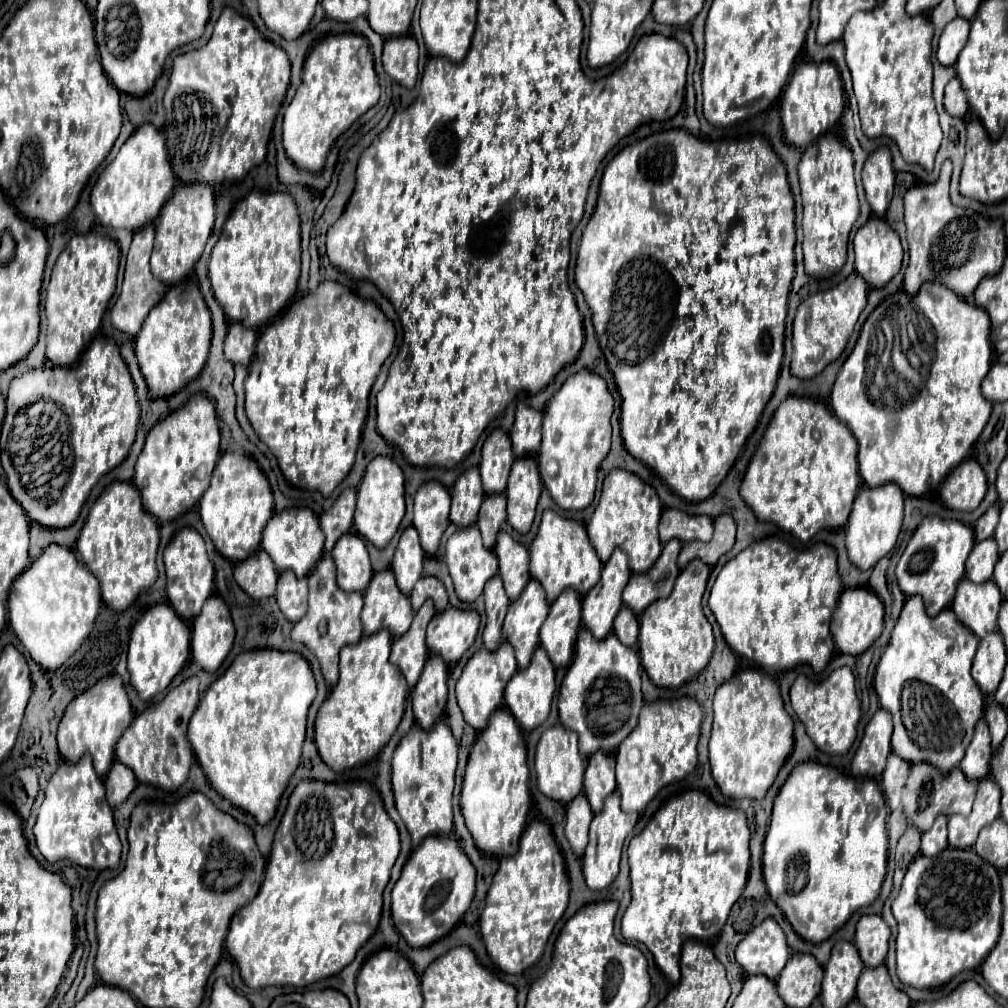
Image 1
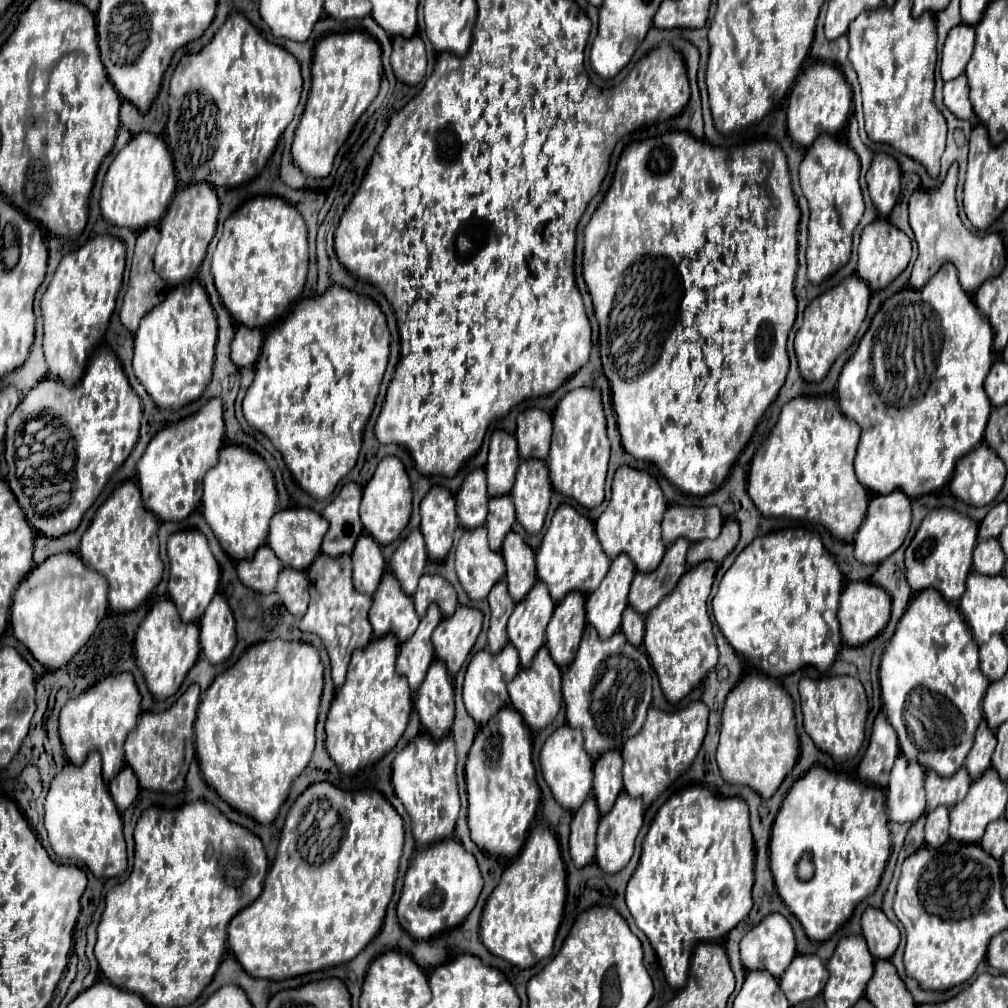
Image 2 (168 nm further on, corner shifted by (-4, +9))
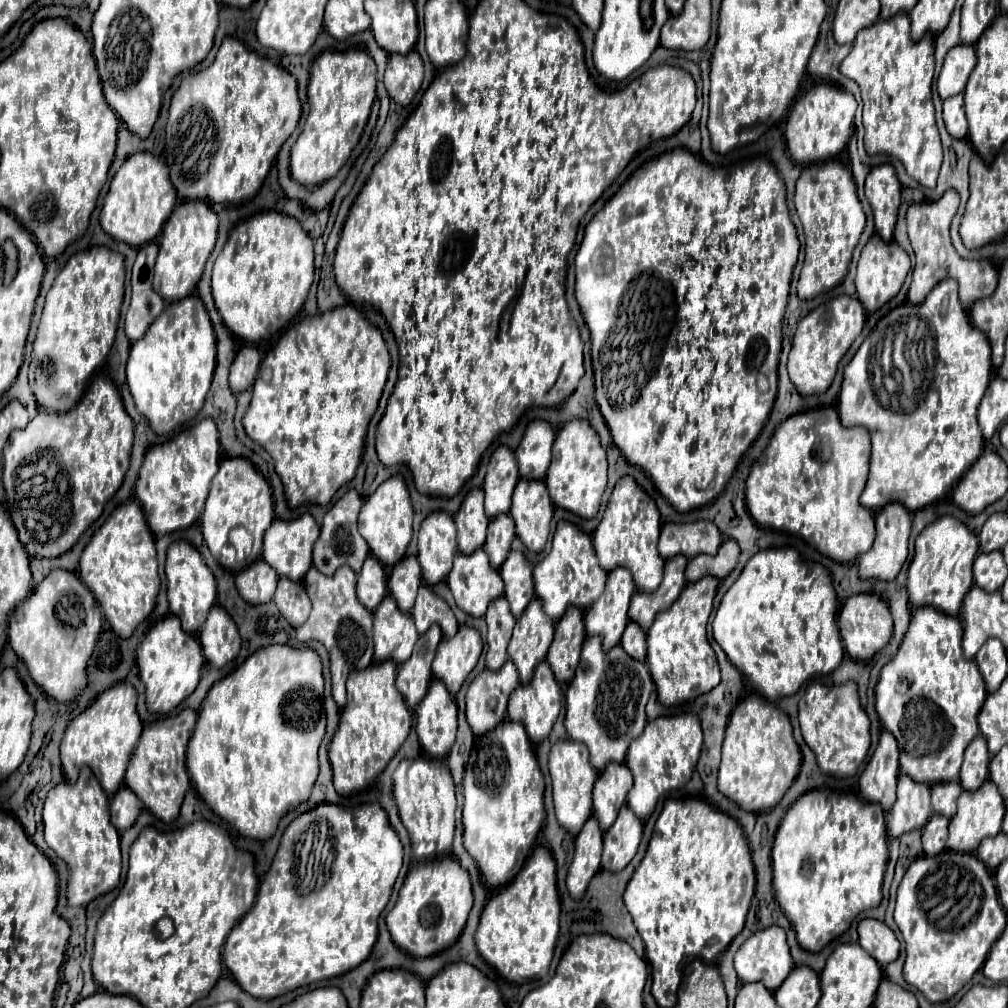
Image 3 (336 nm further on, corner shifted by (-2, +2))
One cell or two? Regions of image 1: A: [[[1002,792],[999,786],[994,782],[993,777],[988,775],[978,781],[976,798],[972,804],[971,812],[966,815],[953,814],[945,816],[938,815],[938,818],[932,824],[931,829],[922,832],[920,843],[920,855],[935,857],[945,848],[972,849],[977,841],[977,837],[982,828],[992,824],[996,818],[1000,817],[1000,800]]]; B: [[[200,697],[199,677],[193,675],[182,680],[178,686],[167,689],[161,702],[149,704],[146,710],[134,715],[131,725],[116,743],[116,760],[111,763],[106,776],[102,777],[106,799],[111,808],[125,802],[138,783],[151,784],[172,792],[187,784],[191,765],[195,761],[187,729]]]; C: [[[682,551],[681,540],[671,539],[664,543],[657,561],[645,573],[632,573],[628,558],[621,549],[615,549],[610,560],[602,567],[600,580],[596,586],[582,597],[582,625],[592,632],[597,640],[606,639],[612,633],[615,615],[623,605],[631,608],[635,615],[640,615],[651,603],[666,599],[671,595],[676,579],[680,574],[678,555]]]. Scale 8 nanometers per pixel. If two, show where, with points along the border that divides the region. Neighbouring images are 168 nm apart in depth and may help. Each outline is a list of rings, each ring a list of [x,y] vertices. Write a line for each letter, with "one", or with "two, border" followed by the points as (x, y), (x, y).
A: two, border (948, 817), (947, 843), (949, 846)
B: two, border (116, 760), (118, 759), (124, 763), (134, 773), (135, 779), (138, 782)
C: two, border (632, 573), (621, 593), (623, 604)

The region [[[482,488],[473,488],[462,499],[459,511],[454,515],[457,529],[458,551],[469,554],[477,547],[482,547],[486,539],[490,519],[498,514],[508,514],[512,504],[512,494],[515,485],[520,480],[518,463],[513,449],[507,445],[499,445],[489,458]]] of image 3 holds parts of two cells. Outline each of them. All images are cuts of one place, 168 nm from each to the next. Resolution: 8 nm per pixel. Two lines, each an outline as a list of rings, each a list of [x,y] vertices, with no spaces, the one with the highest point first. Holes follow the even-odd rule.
[[[499,445],[489,458],[482,490],[484,511],[489,519],[508,514],[515,485],[520,480],[518,463],[513,449]]]
[[[473,488],[462,499],[459,511],[454,515],[457,529],[458,551],[469,554],[482,547],[486,539],[490,519],[484,511],[484,492]]]

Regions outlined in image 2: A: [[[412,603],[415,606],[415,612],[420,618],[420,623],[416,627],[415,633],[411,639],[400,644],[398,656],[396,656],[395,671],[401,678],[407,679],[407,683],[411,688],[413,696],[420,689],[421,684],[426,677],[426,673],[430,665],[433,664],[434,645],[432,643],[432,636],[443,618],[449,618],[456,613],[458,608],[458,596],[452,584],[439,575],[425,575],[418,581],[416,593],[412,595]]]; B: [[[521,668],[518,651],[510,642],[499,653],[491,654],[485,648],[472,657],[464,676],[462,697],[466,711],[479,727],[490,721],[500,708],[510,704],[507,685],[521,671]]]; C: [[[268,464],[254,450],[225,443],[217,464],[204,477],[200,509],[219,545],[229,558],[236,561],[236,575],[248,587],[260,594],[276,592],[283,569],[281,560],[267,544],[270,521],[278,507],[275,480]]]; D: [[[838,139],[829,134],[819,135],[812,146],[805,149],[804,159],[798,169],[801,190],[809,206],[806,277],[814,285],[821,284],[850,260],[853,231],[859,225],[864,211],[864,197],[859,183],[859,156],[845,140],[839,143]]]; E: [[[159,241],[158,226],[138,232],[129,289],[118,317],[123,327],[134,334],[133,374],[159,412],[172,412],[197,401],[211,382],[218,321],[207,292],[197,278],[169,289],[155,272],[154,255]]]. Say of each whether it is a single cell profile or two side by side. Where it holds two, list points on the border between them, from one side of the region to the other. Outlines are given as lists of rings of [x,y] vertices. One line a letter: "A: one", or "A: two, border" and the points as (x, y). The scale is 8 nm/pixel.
A: two, border (444, 617), (434, 602), (420, 618)
B: one
C: two, border (266, 544), (264, 543), (252, 554), (236, 562)
D: one
E: two, border (169, 289), (164, 299), (142, 317), (136, 331), (133, 333)

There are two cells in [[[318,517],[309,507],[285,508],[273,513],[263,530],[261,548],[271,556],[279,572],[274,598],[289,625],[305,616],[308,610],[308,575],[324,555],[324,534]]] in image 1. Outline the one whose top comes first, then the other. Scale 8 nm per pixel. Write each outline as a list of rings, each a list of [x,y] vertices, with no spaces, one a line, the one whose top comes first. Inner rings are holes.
[[[290,507],[273,513],[263,530],[261,548],[271,556],[278,572],[292,570],[295,576],[308,577],[317,565],[324,555],[324,534],[318,517],[309,507]]]
[[[292,570],[280,571],[274,598],[284,619],[293,625],[308,610],[308,577],[295,576]]]

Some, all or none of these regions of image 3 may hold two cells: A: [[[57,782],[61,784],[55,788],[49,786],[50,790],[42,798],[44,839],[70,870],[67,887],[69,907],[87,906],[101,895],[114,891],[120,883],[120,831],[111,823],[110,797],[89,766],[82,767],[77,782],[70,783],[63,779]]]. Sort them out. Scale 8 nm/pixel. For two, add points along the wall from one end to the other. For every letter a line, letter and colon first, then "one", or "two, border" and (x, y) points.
A: one

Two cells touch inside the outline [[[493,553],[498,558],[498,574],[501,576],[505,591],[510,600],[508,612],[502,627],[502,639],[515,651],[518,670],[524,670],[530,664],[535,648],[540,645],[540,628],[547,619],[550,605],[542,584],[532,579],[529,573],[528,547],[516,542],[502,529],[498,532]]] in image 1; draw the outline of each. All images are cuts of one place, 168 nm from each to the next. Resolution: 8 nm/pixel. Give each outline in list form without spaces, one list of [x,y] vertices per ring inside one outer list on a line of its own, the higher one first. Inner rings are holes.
[[[501,529],[492,551],[498,558],[498,574],[501,576],[509,600],[517,600],[525,585],[529,583],[529,579],[532,579],[528,566],[528,547],[516,542]]]
[[[529,579],[519,598],[510,601],[502,639],[514,649],[518,670],[527,668],[535,648],[540,645],[540,628],[549,610],[543,586],[535,579]]]

